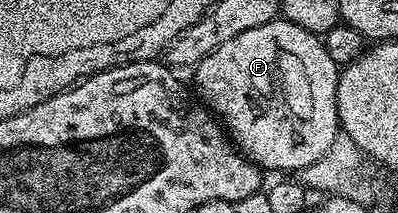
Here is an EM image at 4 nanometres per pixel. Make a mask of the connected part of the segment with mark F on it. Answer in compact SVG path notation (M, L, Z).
M281 16L268 24L260 24L260 28L252 28L249 32L240 32L240 36L234 36L232 40L228 40L228 44L220 44L220 48L216 48L216 52L204 56L204 60L200 60L200 64L193 67L192 70L194 82L198 85L199 91L197 90L197 93L200 95L201 101L207 107L212 108L213 113L220 119L239 151L245 154L255 166L266 172L269 172L269 170L293 170L293 172L299 172L315 162L321 162L325 159L326 154L332 148L333 142L340 137L340 127L338 125L339 73L340 67L338 63L332 60L325 41L319 35L287 22Z

